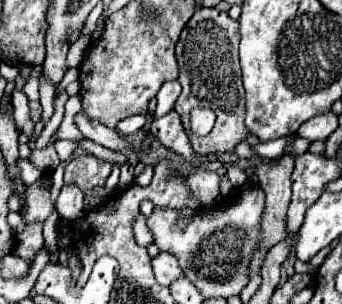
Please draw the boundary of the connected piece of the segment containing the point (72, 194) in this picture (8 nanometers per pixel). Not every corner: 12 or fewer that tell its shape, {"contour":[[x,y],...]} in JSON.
{"contour":[[63,185],[57,211],[65,219],[79,219],[85,211],[83,191]]}

